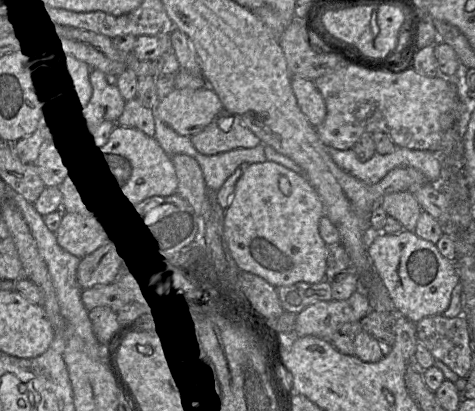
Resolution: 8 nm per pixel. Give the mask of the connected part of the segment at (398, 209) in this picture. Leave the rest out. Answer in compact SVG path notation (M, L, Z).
M400 191L386 195L380 206L388 216L398 220L404 229L414 231L422 209L409 191Z

